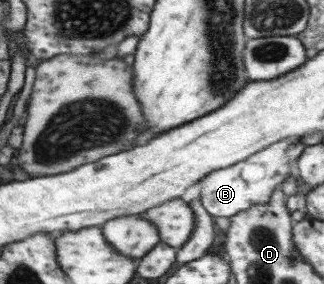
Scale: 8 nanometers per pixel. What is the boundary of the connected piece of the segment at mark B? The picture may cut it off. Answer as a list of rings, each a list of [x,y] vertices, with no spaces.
[[[287,137],[247,157],[244,161],[207,175],[198,185],[204,207],[215,217],[234,217],[248,206],[265,204],[270,194],[289,174],[288,161],[297,159],[304,149],[298,137]]]

